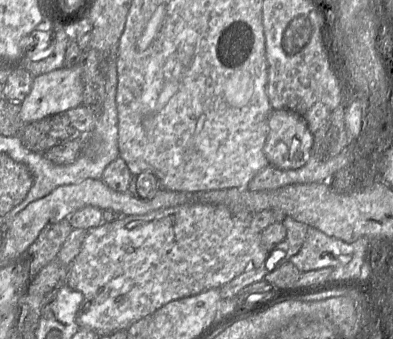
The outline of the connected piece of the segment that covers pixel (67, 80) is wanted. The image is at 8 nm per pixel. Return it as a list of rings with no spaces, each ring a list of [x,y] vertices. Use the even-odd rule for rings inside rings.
[[[79,63],[35,76],[30,93],[20,103],[23,124],[65,113],[82,105],[83,88]]]

